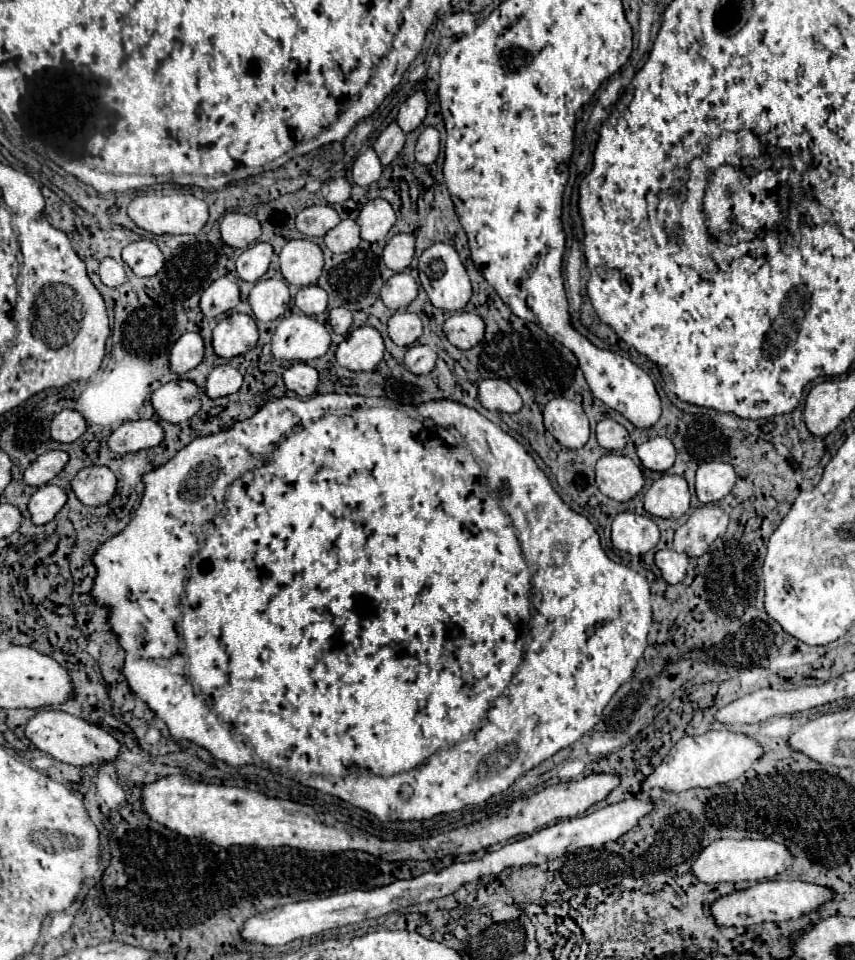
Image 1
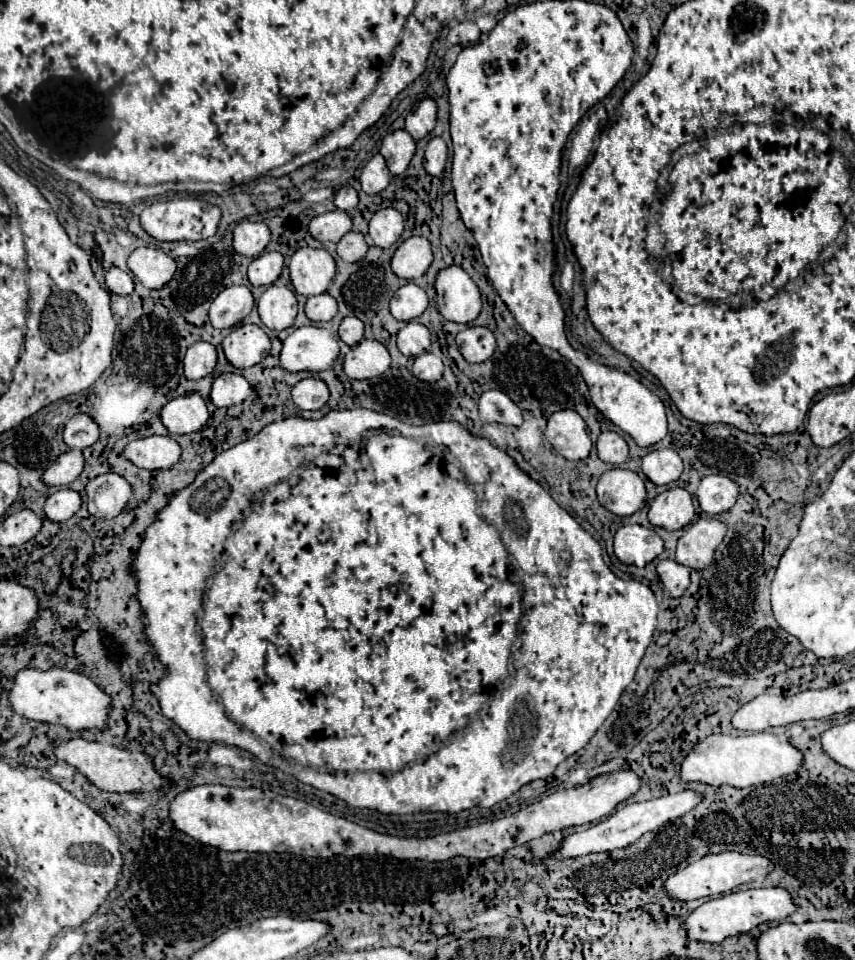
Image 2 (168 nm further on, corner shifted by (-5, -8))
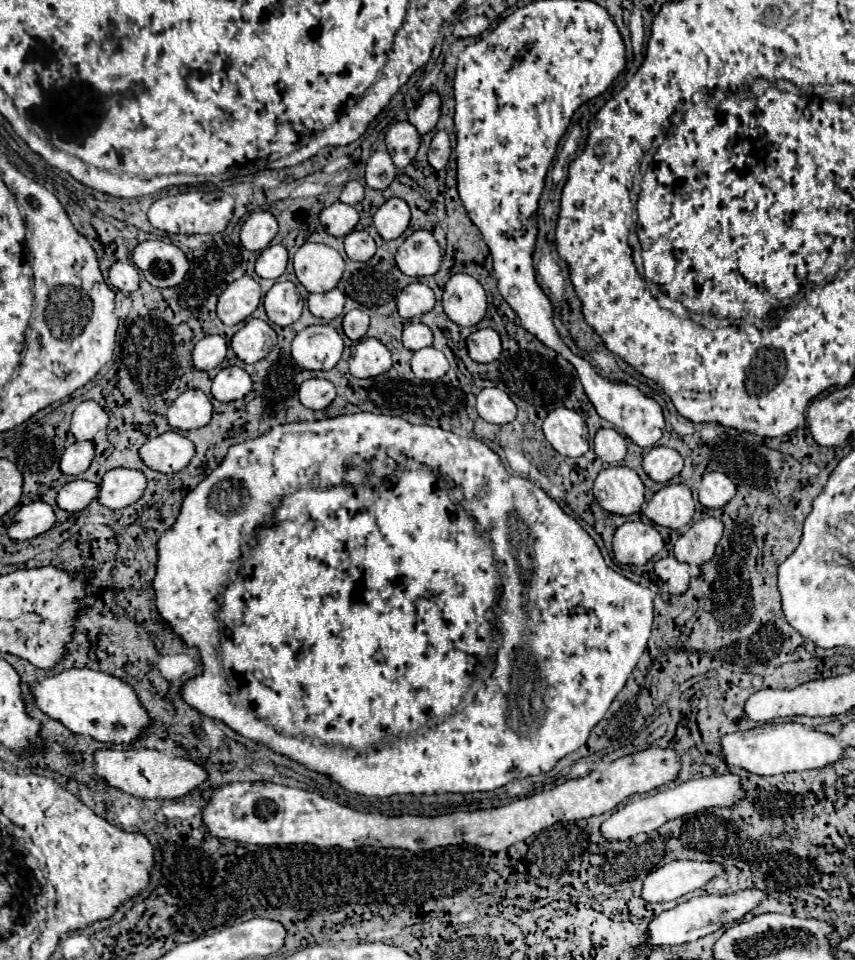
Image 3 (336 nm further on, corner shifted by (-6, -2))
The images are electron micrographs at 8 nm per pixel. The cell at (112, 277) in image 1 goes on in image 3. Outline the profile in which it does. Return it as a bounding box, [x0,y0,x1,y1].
[108,261,140,293]

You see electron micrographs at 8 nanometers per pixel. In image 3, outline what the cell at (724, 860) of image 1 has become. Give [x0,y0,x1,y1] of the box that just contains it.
[642,861,724,903]

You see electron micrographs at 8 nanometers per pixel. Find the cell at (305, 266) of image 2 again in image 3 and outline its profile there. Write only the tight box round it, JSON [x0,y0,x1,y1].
[294,243,344,293]

